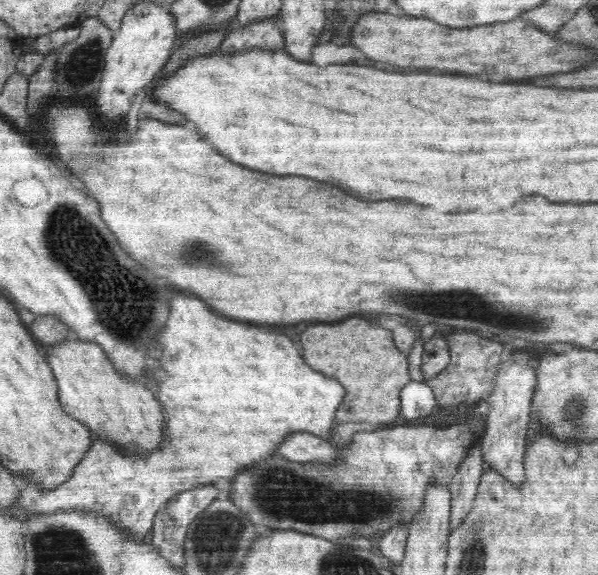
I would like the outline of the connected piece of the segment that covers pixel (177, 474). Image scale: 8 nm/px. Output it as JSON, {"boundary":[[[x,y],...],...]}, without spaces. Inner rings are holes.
{"boundary":[[[183,294],[173,298],[173,314],[169,316],[165,334],[161,334],[161,372],[165,372],[165,378],[153,380],[157,386],[155,396],[161,402],[166,418],[163,445],[157,452],[151,457],[129,458],[93,434],[93,450],[85,454],[87,458],[77,466],[77,470],[73,470],[73,478],[65,481],[65,486],[57,485],[53,494],[45,494],[45,489],[37,490],[37,485],[29,486],[29,481],[24,484],[23,493],[16,498],[16,510],[20,516],[69,509],[97,511],[117,525],[129,540],[140,544],[145,534],[152,530],[156,512],[175,494],[221,481],[227,485],[243,469],[269,458],[281,458],[277,448],[285,437],[292,436],[291,432],[311,432],[315,437],[329,439],[329,430],[335,428],[335,410],[345,396],[343,386],[337,380],[311,370],[289,338],[277,332],[267,332],[267,328],[219,318],[211,310],[200,298]],[[201,346],[205,346],[205,354],[197,354]]]}

